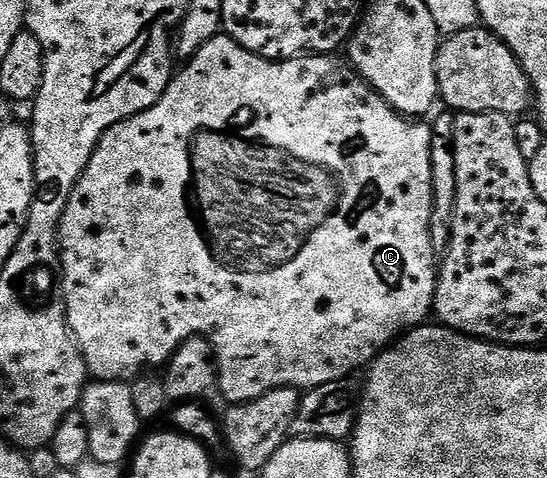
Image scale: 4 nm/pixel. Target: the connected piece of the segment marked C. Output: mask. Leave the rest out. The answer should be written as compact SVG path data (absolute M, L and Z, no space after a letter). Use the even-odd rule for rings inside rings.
M218 35L210 39L187 62L184 70L177 72L172 82L166 87L162 99L154 103L146 111L110 127L102 135L96 145L94 155L90 155L90 163L86 163L86 171L78 179L74 191L70 191L70 199L66 203L66 211L62 211L58 248L60 250L60 268L62 270L62 292L64 295L64 310L68 316L68 326L76 346L84 360L89 374L98 381L123 381L135 378L145 371L152 371L155 365L167 366L168 361L178 351L182 343L192 337L205 337L216 352L216 367L218 370L218 390L225 397L225 402L239 403L253 401L275 389L299 389L307 391L314 387L322 387L326 383L343 381L353 376L355 369L363 370L409 329L415 329L429 320L434 303L434 291L438 276L438 255L430 243L430 211L432 210L432 168L430 167L430 147L432 146L432 125L409 119L403 113L390 107L380 93L375 93L371 85L363 80L347 60L336 55L301 55L292 57L289 61L267 61L264 57L246 51L237 41L227 35Z

